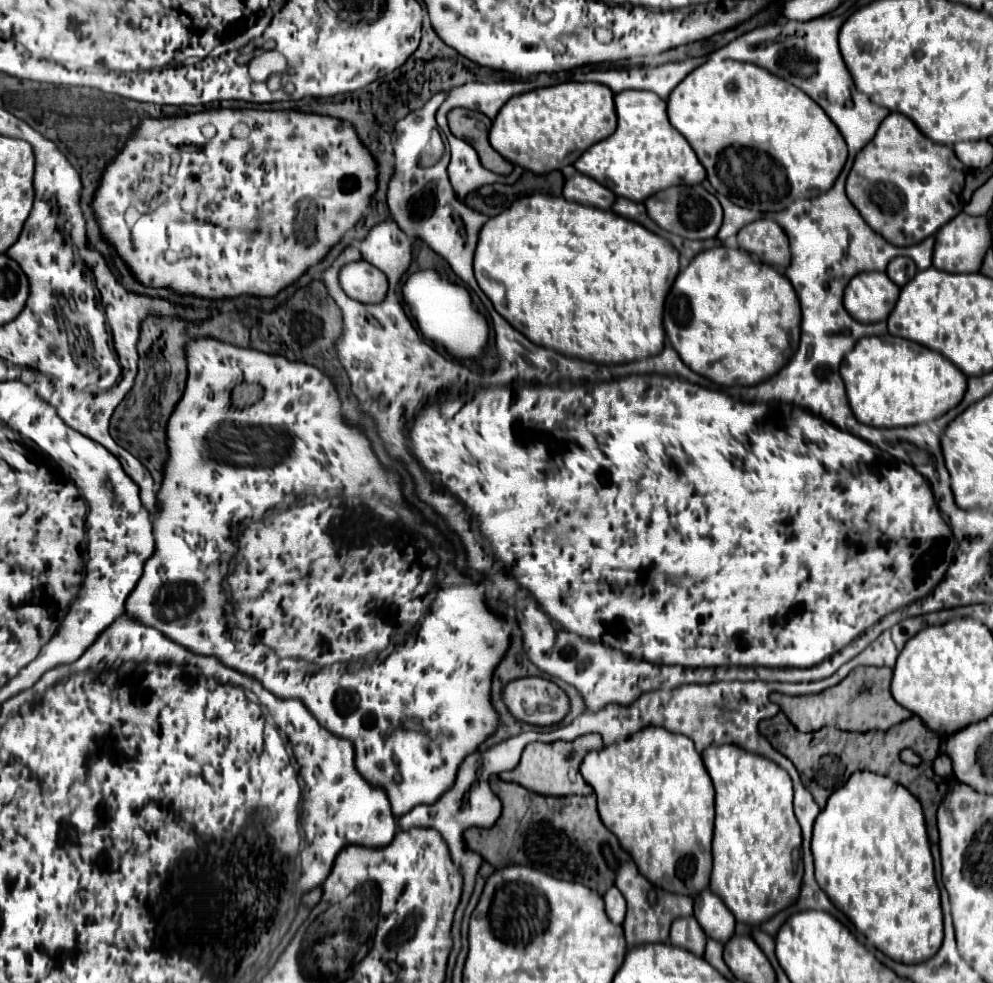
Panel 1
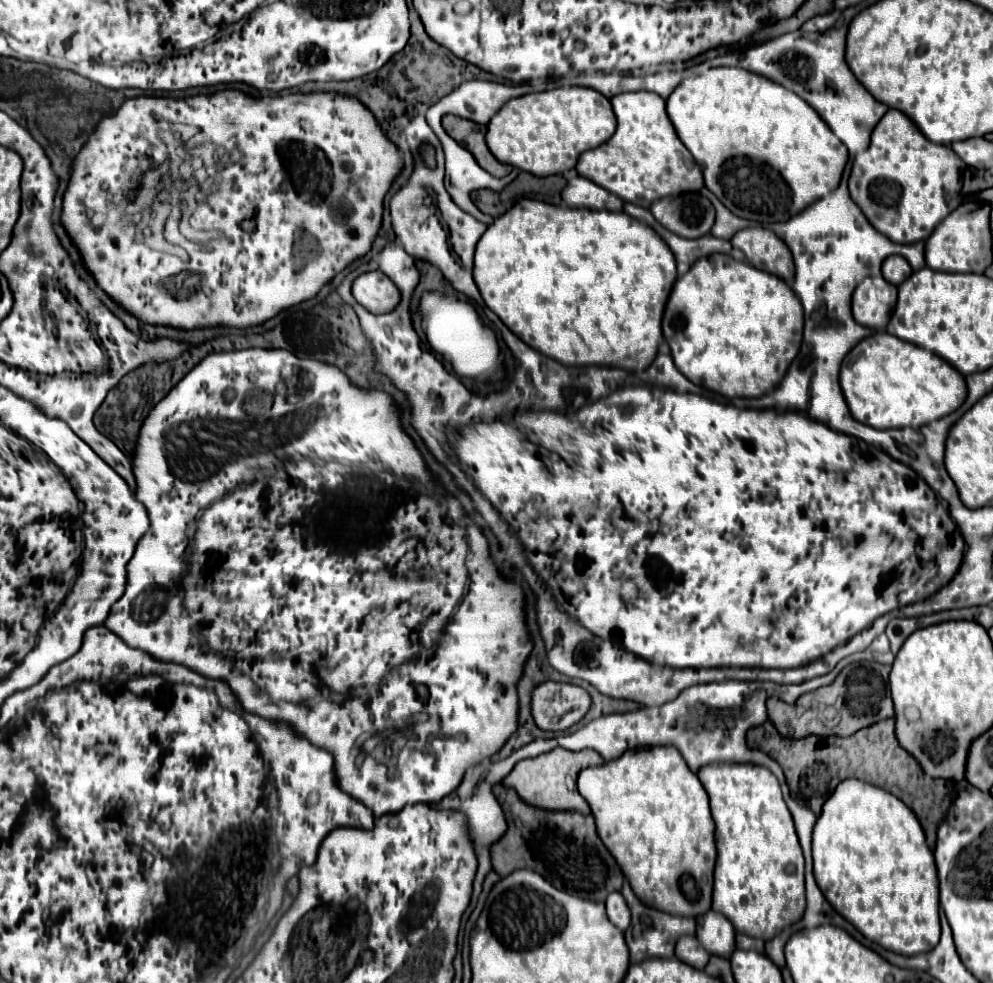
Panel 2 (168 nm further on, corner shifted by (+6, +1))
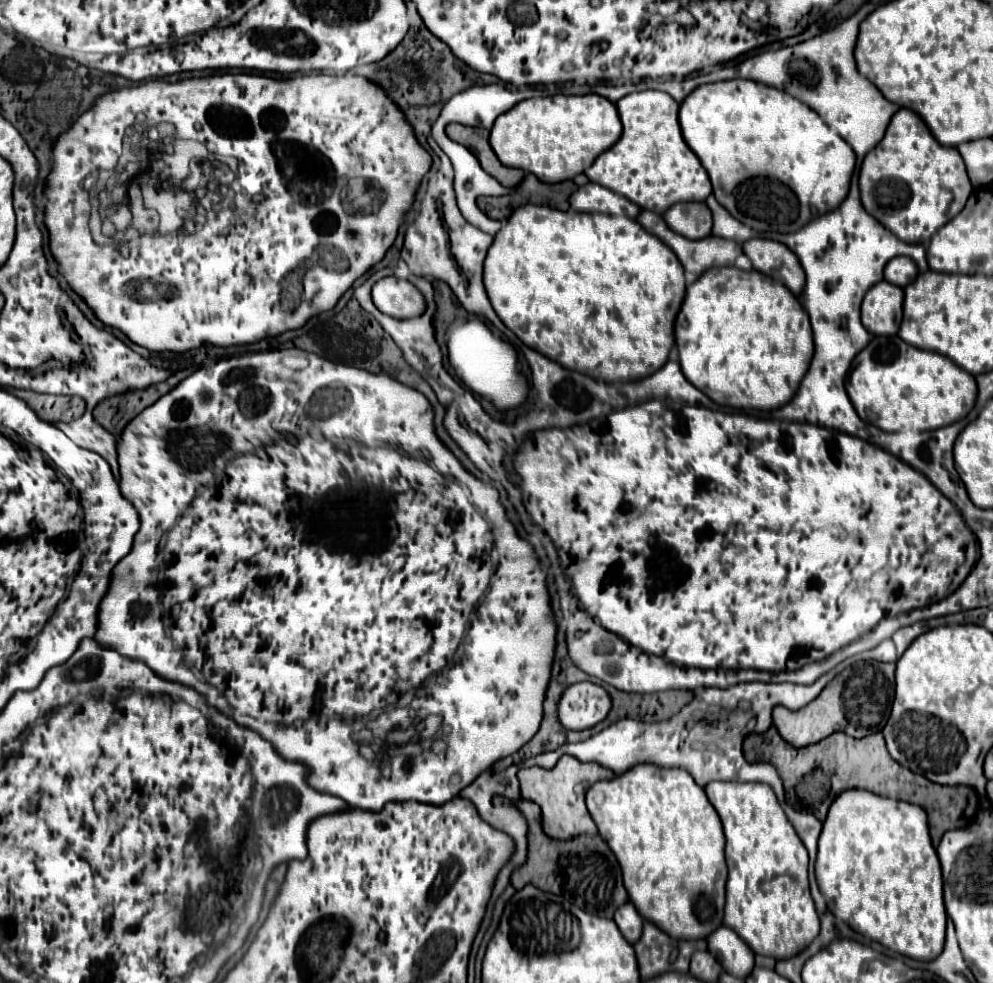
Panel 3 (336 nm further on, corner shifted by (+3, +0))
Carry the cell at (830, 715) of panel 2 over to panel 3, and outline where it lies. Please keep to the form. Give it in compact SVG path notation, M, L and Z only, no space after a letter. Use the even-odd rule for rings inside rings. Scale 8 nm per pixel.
M855 662L855 664L847 666L839 676L835 676L833 682L827 684L823 688L823 692L813 702L803 706L801 710L789 710L785 706L775 706L773 708L773 724L779 730L779 734L783 736L783 740L787 740L791 746L799 746L799 748L815 744L815 742L831 736L833 732L845 732L847 736L853 736L853 738L865 738L873 732L879 732L887 724L889 710L891 710L891 692L889 692L889 688L895 688L893 672L895 672L895 664Z

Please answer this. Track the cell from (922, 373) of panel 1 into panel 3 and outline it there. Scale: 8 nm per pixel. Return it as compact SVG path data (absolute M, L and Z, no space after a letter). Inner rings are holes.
M875 336L855 356L847 394L861 420L885 432L937 430L969 414L977 398L975 378L949 358L909 346L899 336Z

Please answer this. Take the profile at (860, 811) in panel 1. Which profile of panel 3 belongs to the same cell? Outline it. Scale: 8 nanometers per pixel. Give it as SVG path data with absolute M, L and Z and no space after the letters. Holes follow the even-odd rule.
M845 790L835 798L823 822L815 876L829 910L855 932L915 960L933 960L941 954L947 924L947 914L941 906L943 878L929 838L927 814L921 806L875 796L869 790Z

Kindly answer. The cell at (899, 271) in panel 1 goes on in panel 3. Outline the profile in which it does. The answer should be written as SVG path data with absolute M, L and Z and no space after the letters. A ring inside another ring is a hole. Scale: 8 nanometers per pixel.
M897 256L891 262L887 262L887 266L885 266L885 280L895 286L903 288L909 282L913 282L915 276L917 276L917 266L907 256Z

